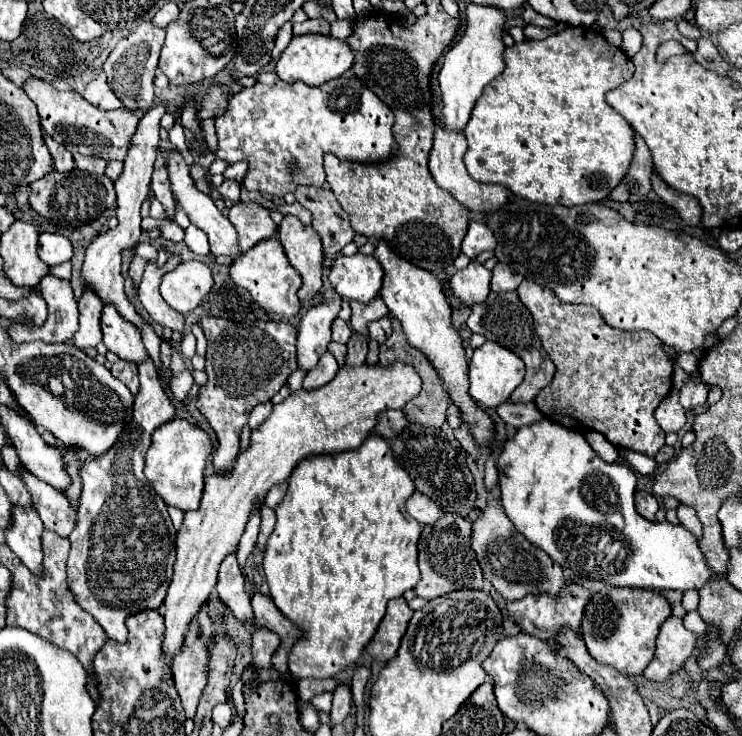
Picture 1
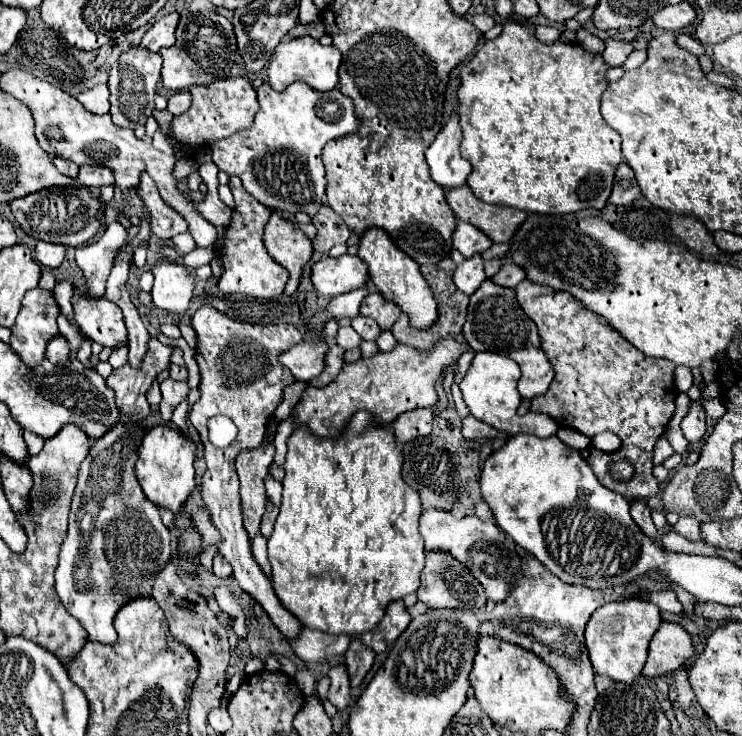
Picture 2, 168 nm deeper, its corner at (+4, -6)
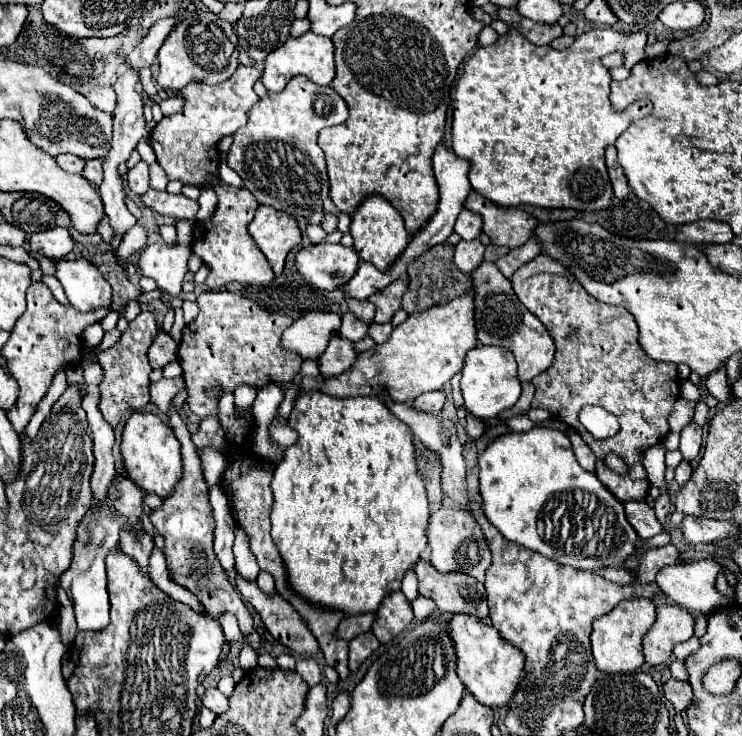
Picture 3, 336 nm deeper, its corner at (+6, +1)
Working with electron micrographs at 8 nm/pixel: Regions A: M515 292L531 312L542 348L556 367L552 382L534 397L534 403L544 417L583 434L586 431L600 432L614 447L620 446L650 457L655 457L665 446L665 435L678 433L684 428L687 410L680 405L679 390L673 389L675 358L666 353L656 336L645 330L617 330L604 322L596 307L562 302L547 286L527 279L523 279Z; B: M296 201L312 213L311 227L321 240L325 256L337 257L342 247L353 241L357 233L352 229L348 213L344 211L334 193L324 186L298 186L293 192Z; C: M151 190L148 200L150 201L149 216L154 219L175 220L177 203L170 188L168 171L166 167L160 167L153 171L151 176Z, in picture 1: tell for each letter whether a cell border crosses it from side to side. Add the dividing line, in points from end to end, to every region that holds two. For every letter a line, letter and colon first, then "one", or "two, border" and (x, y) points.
A: two, border (672, 388), (654, 411), (655, 420), (665, 434)
B: one
C: two, border (152, 190), (152, 194), (163, 207), (166, 217)

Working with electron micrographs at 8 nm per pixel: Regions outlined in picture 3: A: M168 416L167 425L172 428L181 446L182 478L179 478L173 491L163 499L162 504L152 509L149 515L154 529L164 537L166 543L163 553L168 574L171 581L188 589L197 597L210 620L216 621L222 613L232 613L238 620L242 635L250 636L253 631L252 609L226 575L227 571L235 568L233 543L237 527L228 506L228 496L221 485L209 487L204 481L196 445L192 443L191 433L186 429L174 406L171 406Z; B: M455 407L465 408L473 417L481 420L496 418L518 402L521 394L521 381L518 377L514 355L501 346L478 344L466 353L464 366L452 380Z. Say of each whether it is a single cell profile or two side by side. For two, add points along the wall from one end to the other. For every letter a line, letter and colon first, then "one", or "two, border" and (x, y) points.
A: two, border (209, 487), (208, 501), (212, 508), (215, 523), (212, 548), (225, 572)
B: two, border (461, 372), (459, 386), (465, 407)

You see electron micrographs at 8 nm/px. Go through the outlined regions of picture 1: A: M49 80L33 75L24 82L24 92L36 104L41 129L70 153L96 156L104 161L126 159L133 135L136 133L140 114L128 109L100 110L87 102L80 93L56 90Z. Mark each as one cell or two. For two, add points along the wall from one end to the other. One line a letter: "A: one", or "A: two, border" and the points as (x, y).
A: one

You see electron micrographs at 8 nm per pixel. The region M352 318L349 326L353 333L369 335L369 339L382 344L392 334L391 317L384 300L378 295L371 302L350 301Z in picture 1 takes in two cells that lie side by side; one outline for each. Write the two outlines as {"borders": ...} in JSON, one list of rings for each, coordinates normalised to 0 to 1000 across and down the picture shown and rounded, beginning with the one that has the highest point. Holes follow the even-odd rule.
{"borders":[[[[511,401],[496,412],[472,409],[472,418],[474,418],[474,432],[470,436],[470,443],[476,452],[491,457],[496,455],[497,438],[524,429],[523,417]]],[[[519,429],[512,435],[497,438],[495,446],[497,461],[507,462],[509,467],[515,467],[528,454],[527,431]]]]}

